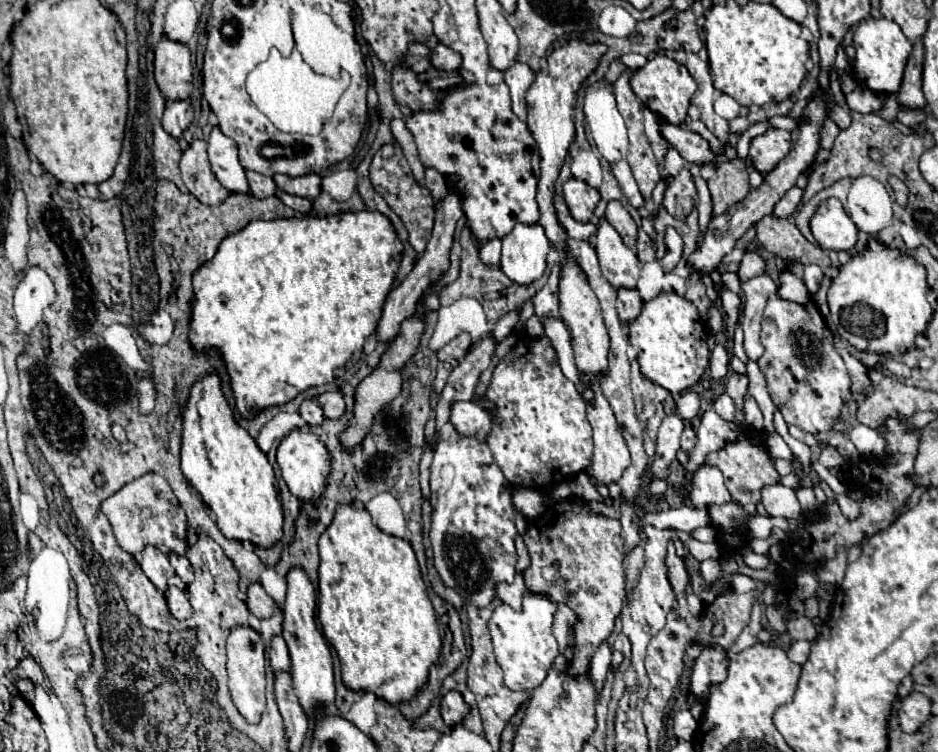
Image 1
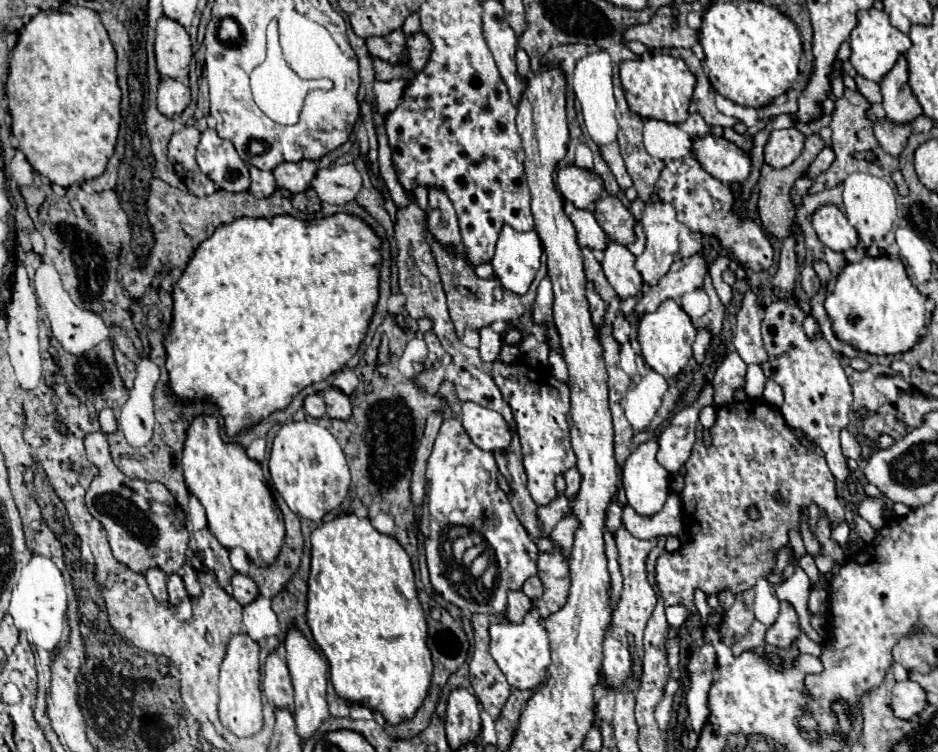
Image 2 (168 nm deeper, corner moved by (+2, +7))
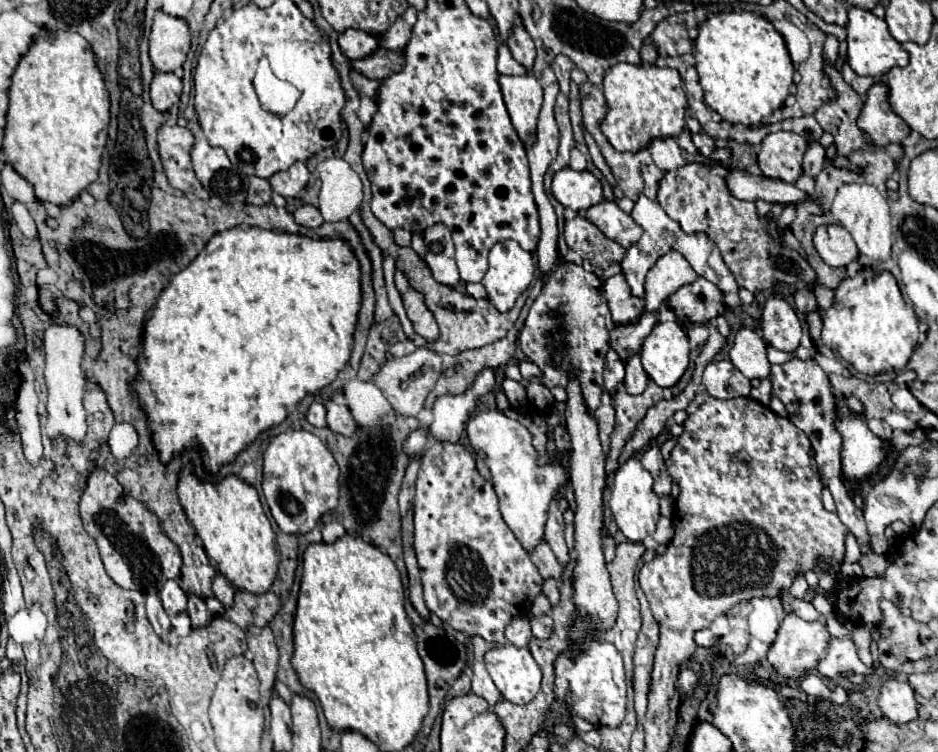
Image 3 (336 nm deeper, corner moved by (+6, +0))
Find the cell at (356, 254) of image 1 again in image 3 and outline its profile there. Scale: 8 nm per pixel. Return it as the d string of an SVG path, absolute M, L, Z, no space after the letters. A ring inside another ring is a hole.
M234 226L230 230L224 230L224 232L218 232L210 238L210 242L206 244L206 248L194 258L194 262L184 268L182 272L174 274L170 284L162 290L160 298L158 298L158 304L152 312L148 312L148 320L146 320L146 326L144 326L144 358L146 358L146 366L142 366L142 374L140 374L140 380L136 382L136 392L140 392L140 404L144 404L144 410L148 412L148 426L152 428L152 440L156 444L156 450L160 452L160 460L164 464L168 464L168 460L172 458L172 454L180 452L182 448L196 448L196 442L200 444L200 452L202 452L202 460L204 460L204 466L210 470L210 472L218 472L218 468L222 464L228 464L232 462L248 444L254 442L254 438L262 432L262 430L268 430L276 424L280 424L302 400L306 394L318 394L324 386L328 386L330 382L334 382L334 378L338 376L338 372L348 364L348 358L350 358L350 352L352 352L352 346L354 346L354 328L356 328L356 322L358 322L358 312L360 312L360 306L362 306L362 288L360 288L360 262L356 260L350 244L342 238L310 238L310 236L302 236L302 234L290 234L290 232L282 232L282 230L264 230L264 228L242 228L242 226Z

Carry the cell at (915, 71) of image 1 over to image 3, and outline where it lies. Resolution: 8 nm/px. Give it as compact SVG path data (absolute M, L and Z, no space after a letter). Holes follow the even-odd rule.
M876 82L868 90L868 98L864 102L862 114L858 118L860 130L874 142L874 146L882 148L886 144L900 144L904 136L910 134L908 124L896 116L888 102L890 88L886 82Z

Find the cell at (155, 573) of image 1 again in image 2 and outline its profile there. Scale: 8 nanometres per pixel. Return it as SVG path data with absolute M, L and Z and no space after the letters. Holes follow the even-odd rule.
M148 569L144 573L144 577L148 581L148 587L150 587L154 599L158 603L166 603L168 601L168 593L166 593L166 579L168 577L166 577L166 573L160 571L160 569Z

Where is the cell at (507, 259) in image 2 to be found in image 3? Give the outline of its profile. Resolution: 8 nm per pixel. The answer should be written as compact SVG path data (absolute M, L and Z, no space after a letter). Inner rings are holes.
M504 240L490 248L490 268L482 278L488 290L488 298L500 312L508 312L516 298L530 286L534 278L534 260L528 250L522 250L518 242Z

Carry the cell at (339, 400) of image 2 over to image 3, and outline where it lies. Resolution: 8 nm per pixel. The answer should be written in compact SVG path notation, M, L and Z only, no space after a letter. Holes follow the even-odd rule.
M328 400L324 406L326 406L328 428L332 432L342 434L342 436L352 436L356 432L356 422L352 420L352 414L348 412L348 406L340 406L332 400Z

